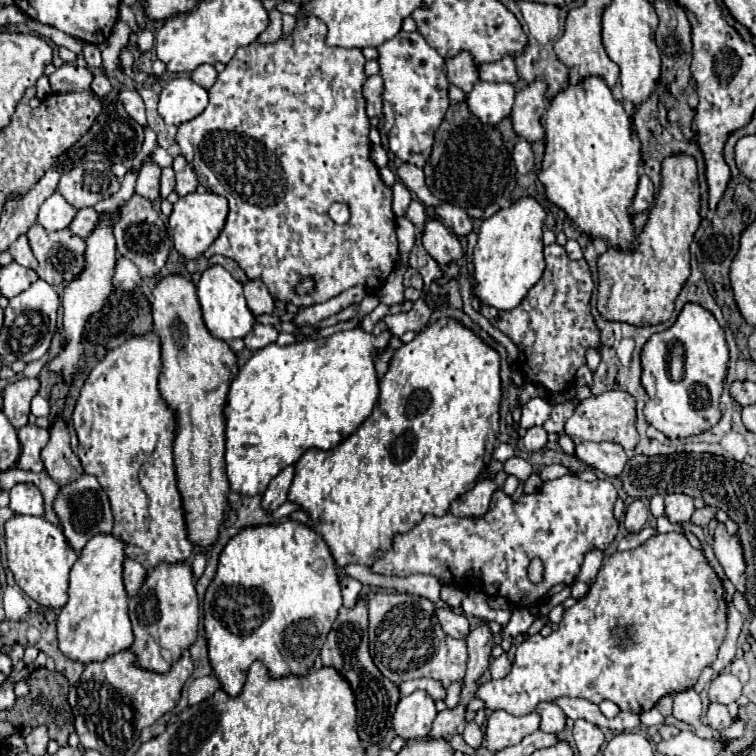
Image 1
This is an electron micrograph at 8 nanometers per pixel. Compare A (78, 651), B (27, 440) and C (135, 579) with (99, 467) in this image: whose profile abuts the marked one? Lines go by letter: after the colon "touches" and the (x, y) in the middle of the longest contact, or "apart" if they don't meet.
A: touches (121, 541)
B: apart
C: touches (137, 561)

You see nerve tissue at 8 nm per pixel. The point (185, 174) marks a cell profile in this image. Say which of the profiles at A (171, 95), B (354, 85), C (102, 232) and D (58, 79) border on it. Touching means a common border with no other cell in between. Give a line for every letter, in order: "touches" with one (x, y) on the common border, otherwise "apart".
A: apart
B: touches (191, 167)
C: apart
D: apart

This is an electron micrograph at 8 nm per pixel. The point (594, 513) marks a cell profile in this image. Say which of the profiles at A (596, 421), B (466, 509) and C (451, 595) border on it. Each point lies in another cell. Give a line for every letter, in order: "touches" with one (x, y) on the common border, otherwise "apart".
A: apart
B: touches (478, 517)
C: touches (454, 584)

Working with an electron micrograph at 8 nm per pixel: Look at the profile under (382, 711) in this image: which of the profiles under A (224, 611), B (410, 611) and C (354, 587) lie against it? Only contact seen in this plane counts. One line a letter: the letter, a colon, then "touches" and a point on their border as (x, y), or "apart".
A: touches (327, 634)
B: touches (368, 645)
C: touches (353, 606)

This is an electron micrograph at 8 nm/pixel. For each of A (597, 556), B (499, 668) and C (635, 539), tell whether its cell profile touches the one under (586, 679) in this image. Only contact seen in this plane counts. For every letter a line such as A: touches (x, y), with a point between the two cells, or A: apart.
A: touches (597, 573)
B: touches (502, 677)
C: touches (638, 545)

